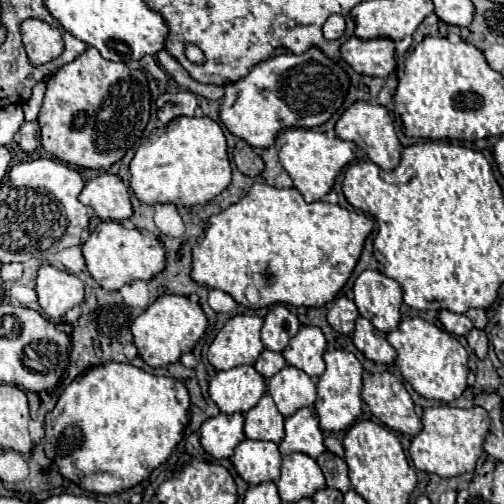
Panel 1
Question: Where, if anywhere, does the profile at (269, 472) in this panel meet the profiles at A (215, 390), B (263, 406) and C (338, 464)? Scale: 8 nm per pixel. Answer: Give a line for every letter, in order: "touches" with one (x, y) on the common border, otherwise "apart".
A: apart
B: touches (262, 440)
C: apart

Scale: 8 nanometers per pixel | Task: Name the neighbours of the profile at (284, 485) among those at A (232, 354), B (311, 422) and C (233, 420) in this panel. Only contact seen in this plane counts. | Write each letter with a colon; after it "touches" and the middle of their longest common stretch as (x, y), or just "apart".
A: apart
B: touches (301, 453)
C: apart

